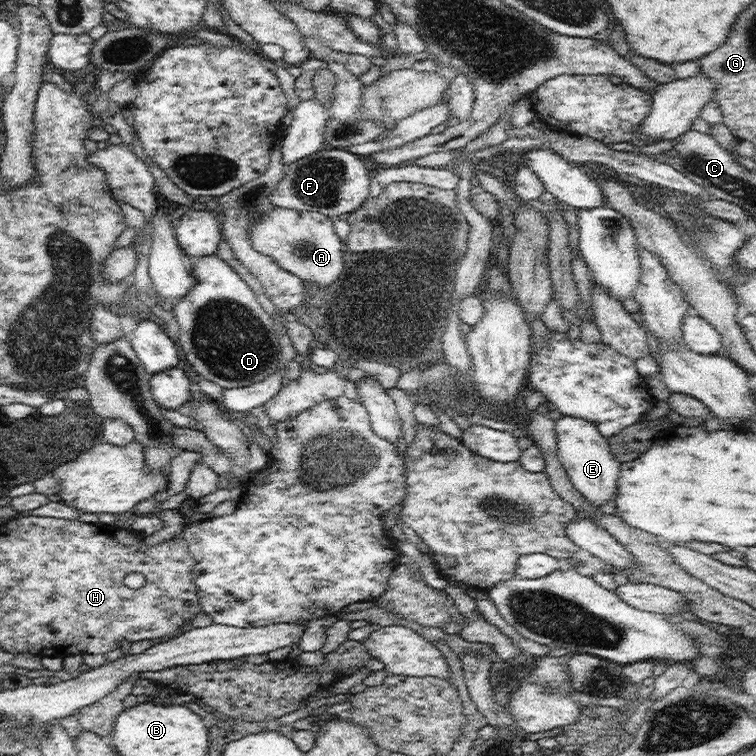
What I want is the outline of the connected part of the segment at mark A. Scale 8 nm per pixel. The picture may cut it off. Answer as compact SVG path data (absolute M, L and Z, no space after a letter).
M276 207L254 221L248 234L256 252L270 256L284 270L292 272L303 282L310 280L318 282L320 286L330 286L344 270L342 253L345 247L334 230L334 219L318 212Z

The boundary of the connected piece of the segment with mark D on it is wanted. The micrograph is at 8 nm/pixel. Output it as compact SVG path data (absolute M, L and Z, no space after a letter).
M216 254L193 259L192 277L194 277L194 281L196 281L194 282L194 286L192 286L192 292L188 292L188 296L184 296L183 299L174 301L172 316L179 324L180 336L178 336L178 340L180 340L180 346L182 347L182 358L192 365L195 372L198 372L198 374L204 376L204 378L223 386L225 389L236 389L240 387L249 387L250 385L263 381L267 376L270 376L273 372L282 368L284 362L280 347L280 331L270 315L262 309L262 306L256 299L257 297L254 295L254 292L252 292L248 284L243 282L242 278L234 272L232 267L230 267L230 264L226 264L226 262L224 262L222 258L218 258Z

